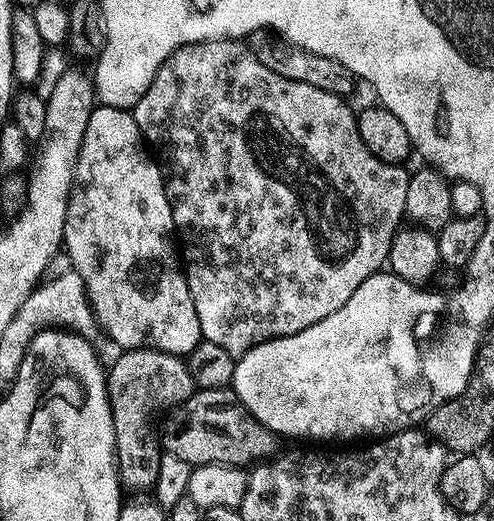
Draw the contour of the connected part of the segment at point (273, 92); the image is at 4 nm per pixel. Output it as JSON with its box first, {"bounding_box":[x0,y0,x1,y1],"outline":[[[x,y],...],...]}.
{"bounding_box":[133,39,409,359],"outline":[[[239,39],[198,41],[192,45],[183,45],[157,70],[153,83],[145,91],[145,95],[141,95],[141,99],[135,104],[133,112],[137,127],[143,132],[144,138],[151,139],[151,137],[155,137],[156,143],[163,148],[163,153],[167,156],[167,165],[165,161],[167,198],[171,204],[171,214],[175,220],[177,237],[181,242],[181,264],[187,274],[189,291],[193,295],[193,307],[197,311],[197,319],[201,323],[203,340],[209,343],[217,343],[218,346],[223,347],[233,358],[238,359],[242,357],[254,345],[272,341],[274,337],[288,337],[305,327],[313,327],[313,323],[325,319],[325,315],[333,315],[333,311],[337,311],[341,307],[345,307],[345,303],[349,303],[349,295],[353,295],[353,291],[357,291],[357,287],[361,287],[361,283],[365,283],[365,279],[376,276],[382,270],[379,268],[384,268],[387,265],[391,240],[395,237],[395,230],[400,228],[402,221],[399,220],[404,220],[407,211],[405,207],[405,191],[407,190],[409,173],[403,165],[390,165],[381,159],[377,159],[368,151],[365,143],[361,143],[361,135],[357,131],[357,123],[355,122],[357,116],[356,110],[354,108],[351,110],[347,105],[350,104],[344,98],[338,97],[337,95],[329,95],[329,91],[321,91],[318,87],[313,87],[309,83],[297,83],[293,79],[285,79],[285,75],[277,75],[277,71],[269,71],[269,67],[265,67],[265,63],[261,63],[259,56],[251,52],[250,48]]]}

